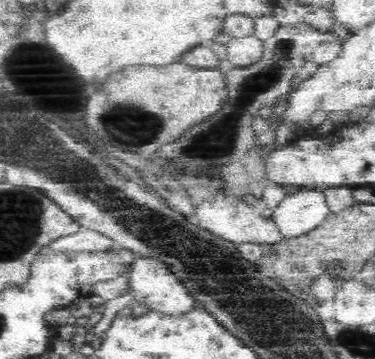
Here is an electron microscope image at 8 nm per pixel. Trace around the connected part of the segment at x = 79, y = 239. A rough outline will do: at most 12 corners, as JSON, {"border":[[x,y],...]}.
{"border":[[81,227],[49,245],[54,251],[118,247],[113,237]]}

